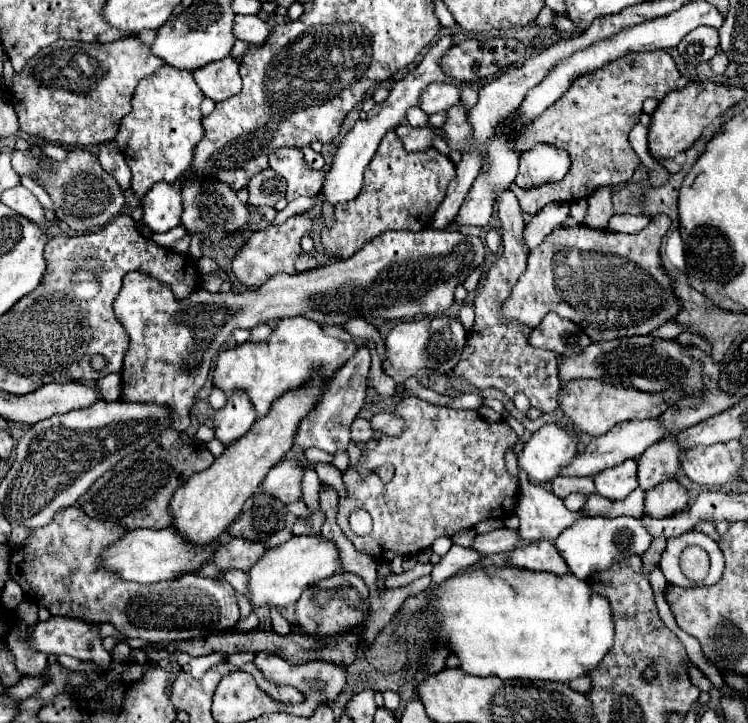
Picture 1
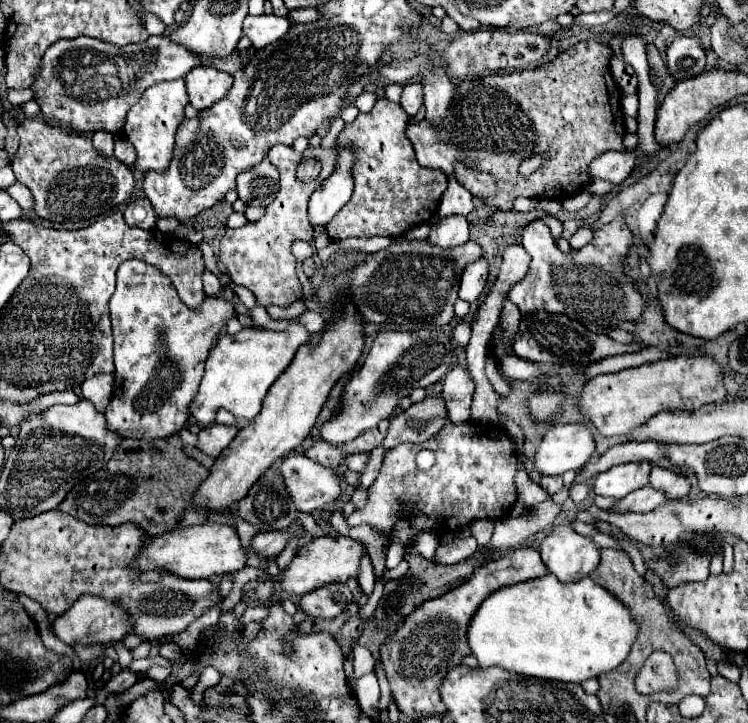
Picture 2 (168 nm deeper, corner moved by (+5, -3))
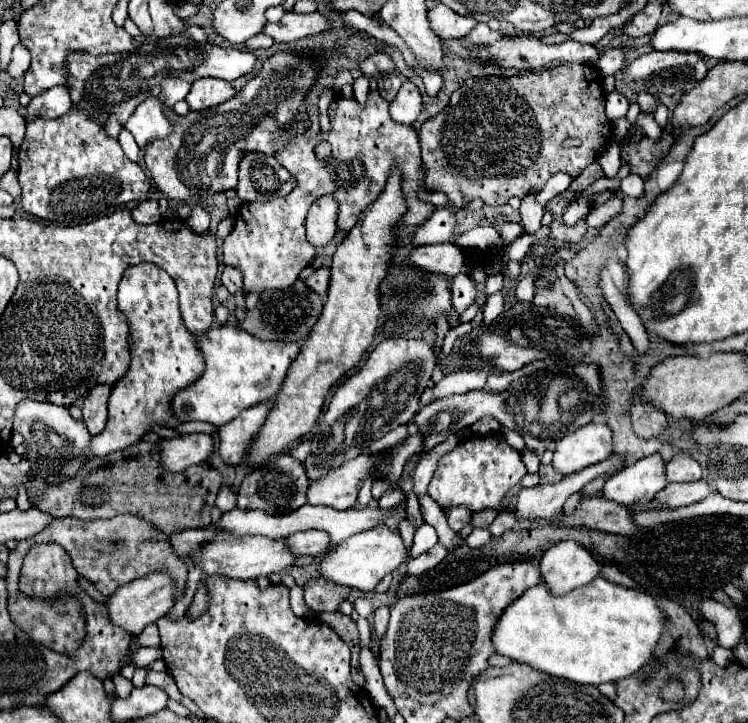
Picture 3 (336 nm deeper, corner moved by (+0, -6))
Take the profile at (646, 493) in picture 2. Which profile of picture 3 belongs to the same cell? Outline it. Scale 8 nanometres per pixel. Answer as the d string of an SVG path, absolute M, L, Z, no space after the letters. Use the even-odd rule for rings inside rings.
M704 480L678 482L678 484L668 484L666 490L662 490L656 496L656 502L668 508L680 508L680 506L690 506L704 500L710 492L712 492L712 486Z

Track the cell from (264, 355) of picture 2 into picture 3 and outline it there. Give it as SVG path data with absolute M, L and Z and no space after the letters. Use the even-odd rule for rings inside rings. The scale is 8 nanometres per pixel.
M238 326L210 328L196 340L198 350L204 354L206 368L192 386L182 388L170 400L172 416L180 422L210 422L222 426L234 420L242 410L274 398L286 378L286 372L300 352L298 344L284 342L262 342L252 338Z

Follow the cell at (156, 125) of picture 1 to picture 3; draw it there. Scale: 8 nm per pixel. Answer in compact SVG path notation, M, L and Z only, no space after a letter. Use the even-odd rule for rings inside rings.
M146 98L128 118L124 128L136 138L140 148L144 148L150 140L168 136L172 130L168 118L160 110L158 98Z

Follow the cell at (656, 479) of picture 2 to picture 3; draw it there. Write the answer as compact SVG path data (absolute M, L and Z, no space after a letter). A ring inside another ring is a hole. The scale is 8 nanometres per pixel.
M678 452L672 460L666 462L668 482L694 482L700 480L700 474L700 464L688 452Z

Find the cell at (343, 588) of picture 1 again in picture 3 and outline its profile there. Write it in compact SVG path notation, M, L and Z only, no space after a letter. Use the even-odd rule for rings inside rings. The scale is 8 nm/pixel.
M310 578L304 584L304 598L312 610L318 612L336 612L338 604L346 600L350 588L334 586L334 582L326 582L326 578Z

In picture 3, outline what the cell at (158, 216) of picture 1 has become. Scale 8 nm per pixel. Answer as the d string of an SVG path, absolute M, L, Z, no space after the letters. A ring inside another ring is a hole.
M286 50L286 52L274 54L270 60L266 60L262 70L252 80L248 80L246 86L234 98L220 104L218 108L210 108L204 112L188 112L186 116L178 116L172 110L166 110L166 116L170 118L170 124L174 126L174 130L166 138L154 140L154 142L150 142L150 146L144 148L144 162L152 174L152 180L156 182L158 190L164 192L166 198L182 202L182 200L208 198L208 196L214 196L228 188L234 188L234 184L238 180L240 158L250 150L258 150L262 154L274 154L274 150L278 148L278 144L274 142L274 138L280 134L278 130L284 130L290 122L296 120L296 110L302 104L304 94L314 84L316 76L318 76L318 70L316 70L312 58L298 56L290 50Z

